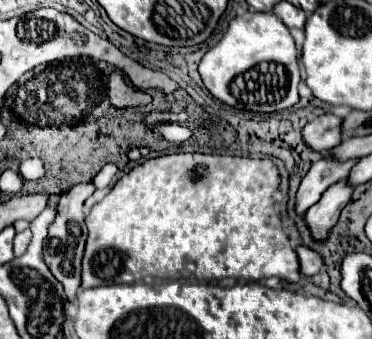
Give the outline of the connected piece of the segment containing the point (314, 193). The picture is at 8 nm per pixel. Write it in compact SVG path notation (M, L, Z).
M322 157L320 161L316 161L310 167L310 171L306 173L306 177L302 179L302 183L300 183L298 191L296 191L296 205L294 205L296 213L300 217L304 217L306 211L314 203L320 201L322 193L330 185L334 185L338 181L344 181L348 177L348 173L354 167L354 163L356 163L356 159L340 163L340 161L330 161L328 157Z

